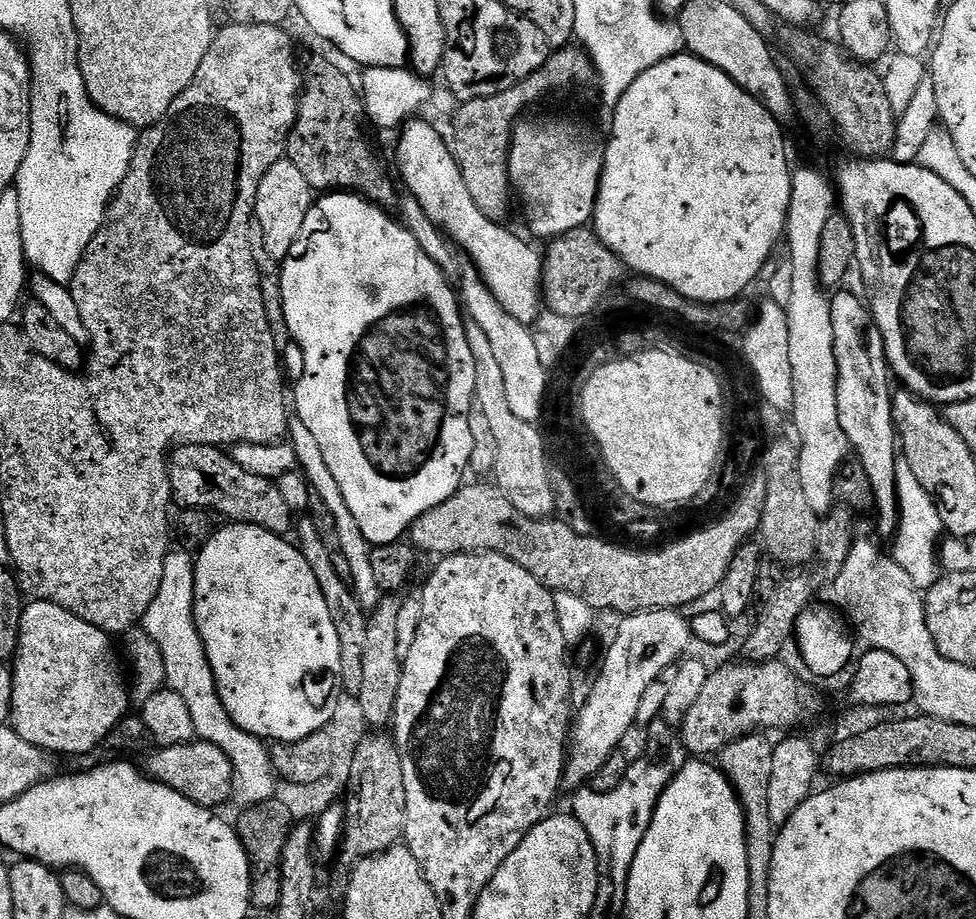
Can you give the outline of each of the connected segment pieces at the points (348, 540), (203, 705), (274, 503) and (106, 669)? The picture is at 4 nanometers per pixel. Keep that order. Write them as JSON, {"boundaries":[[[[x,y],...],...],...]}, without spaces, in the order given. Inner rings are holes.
{"boundaries":[[[[292,418],[288,421],[287,439],[297,454],[297,462],[302,469],[305,480],[309,483],[309,487],[315,495],[322,498],[322,502],[326,503],[326,508],[330,510],[330,514],[335,520],[338,550],[346,558],[346,572],[352,585],[353,595],[358,598],[365,598],[364,596],[381,597],[383,592],[376,582],[373,567],[370,566],[372,546],[362,534],[361,527],[358,526],[349,506],[346,505],[342,490],[339,489],[334,474],[330,472],[329,466],[326,465],[321,447],[315,441],[314,434],[310,433],[310,430],[306,430],[306,426],[301,420]]],[[[188,550],[169,551],[162,566],[160,589],[154,602],[150,602],[142,621],[143,631],[148,639],[155,644],[156,651],[160,654],[160,661],[164,664],[165,662],[170,662],[170,666],[172,666],[172,662],[176,664],[184,656],[184,648],[192,650],[192,654],[194,654],[192,658],[194,658],[196,668],[194,670],[170,670],[170,674],[164,674],[164,679],[167,687],[179,694],[180,701],[183,702],[188,712],[194,712],[192,720],[208,720],[206,724],[210,730],[204,730],[206,742],[209,744],[218,742],[219,748],[224,744],[230,744],[229,756],[234,756],[236,760],[238,760],[238,756],[252,756],[252,758],[240,758],[240,760],[246,760],[248,764],[262,764],[262,749],[266,747],[265,741],[258,736],[251,736],[249,732],[243,732],[233,722],[228,711],[224,708],[224,703],[220,701],[220,692],[216,689],[216,679],[212,673],[200,632],[196,629],[195,581],[196,562],[193,553]],[[204,716],[210,716],[210,718],[204,718]]],[[[186,444],[171,453],[166,471],[168,483],[172,485],[173,501],[184,508],[198,508],[217,517],[225,516],[228,522],[253,524],[275,536],[287,537],[294,528],[294,513],[286,506],[275,483],[246,473],[229,455],[222,456],[220,452],[216,446]]],[[[38,599],[25,603],[24,612],[20,615],[20,641],[14,657],[11,714],[14,730],[23,740],[43,752],[61,752],[64,756],[84,756],[107,741],[110,730],[129,715],[130,705],[129,693],[120,692],[120,684],[116,681],[112,640],[109,633],[87,624],[81,616],[66,608]]]]}

